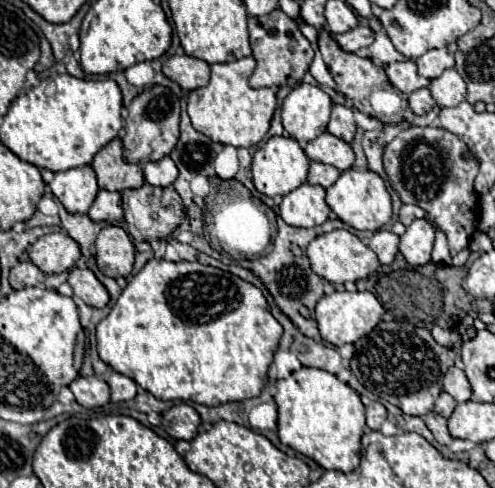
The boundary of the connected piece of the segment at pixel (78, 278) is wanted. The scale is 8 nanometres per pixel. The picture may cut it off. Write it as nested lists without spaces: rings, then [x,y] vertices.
[[[73,268],[69,272],[69,284],[71,284],[75,296],[79,296],[87,306],[103,308],[109,302],[107,288],[97,280],[97,276],[89,268],[85,268],[85,270]]]

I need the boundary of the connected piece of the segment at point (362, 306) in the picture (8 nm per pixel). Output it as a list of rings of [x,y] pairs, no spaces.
[[[345,290],[345,292],[333,292],[329,296],[323,296],[317,302],[315,318],[317,318],[323,340],[333,346],[343,346],[347,342],[357,342],[359,338],[369,334],[381,322],[383,312],[385,312],[383,306],[371,292],[347,292]]]

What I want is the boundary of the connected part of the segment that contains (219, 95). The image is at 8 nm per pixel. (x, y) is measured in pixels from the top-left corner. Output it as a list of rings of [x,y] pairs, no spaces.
[[[253,56],[225,64],[213,64],[209,84],[189,94],[187,112],[193,122],[193,128],[209,136],[213,142],[231,144],[235,148],[255,146],[271,126],[271,118],[277,108],[277,98],[271,88],[255,90],[249,86],[249,76],[253,74],[253,70],[255,70]]]

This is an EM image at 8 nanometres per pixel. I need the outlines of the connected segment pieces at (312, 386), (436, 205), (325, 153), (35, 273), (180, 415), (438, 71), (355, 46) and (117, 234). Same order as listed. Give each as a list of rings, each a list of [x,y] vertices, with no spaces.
[[[301,368],[293,372],[285,380],[277,380],[277,390],[275,390],[275,402],[279,410],[279,440],[293,448],[295,452],[313,458],[319,466],[327,470],[339,470],[339,472],[353,472],[359,466],[359,440],[365,430],[365,406],[359,400],[359,394],[341,382],[335,374],[321,370],[321,368]]]
[[[411,126],[399,132],[383,152],[385,172],[403,204],[417,204],[427,210],[429,218],[447,234],[453,256],[469,246],[469,238],[479,220],[479,196],[473,188],[479,160],[465,158],[467,152],[465,142],[449,130],[435,126]]]
[[[323,132],[323,134],[317,136],[315,140],[307,142],[303,150],[305,150],[305,154],[307,154],[311,160],[325,162],[325,164],[333,164],[333,166],[337,166],[339,170],[347,170],[347,168],[351,168],[353,162],[355,162],[355,152],[353,152],[353,148],[351,148],[345,140],[333,136],[331,132]]]
[[[19,262],[9,276],[9,282],[15,290],[27,287],[44,288],[44,282],[47,276],[33,264],[33,262]]]
[[[181,402],[171,406],[163,416],[163,428],[169,436],[175,440],[193,440],[197,436],[197,428],[201,424],[201,418],[195,408]]]
[[[439,48],[439,50],[425,52],[423,56],[419,56],[415,60],[415,64],[417,64],[421,76],[433,80],[433,78],[441,76],[447,68],[453,68],[455,60],[453,60],[453,54],[447,48]]]
[[[357,26],[355,30],[349,30],[345,34],[337,34],[335,40],[345,52],[357,52],[359,48],[371,46],[375,40],[375,32],[369,26]]]
[[[105,226],[95,242],[97,266],[105,276],[129,276],[135,260],[135,246],[129,234],[119,226]]]

